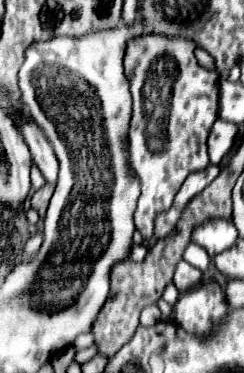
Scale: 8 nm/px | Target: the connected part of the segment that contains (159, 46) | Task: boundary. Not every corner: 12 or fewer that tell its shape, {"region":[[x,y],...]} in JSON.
{"region":[[192,40],[126,42],[144,240],[208,166],[218,72]]}

